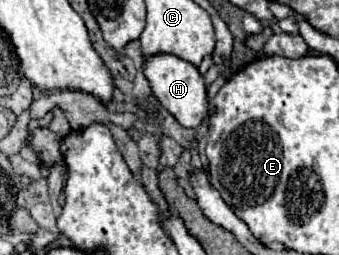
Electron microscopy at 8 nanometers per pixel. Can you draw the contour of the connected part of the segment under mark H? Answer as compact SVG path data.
M167 53L149 57L145 61L145 77L151 83L151 89L153 89L153 95L157 97L157 101L179 121L181 127L197 129L205 119L209 119L213 109L211 109L205 79L199 73L199 69L195 65L191 65L189 61L183 61L175 55L167 55Z

